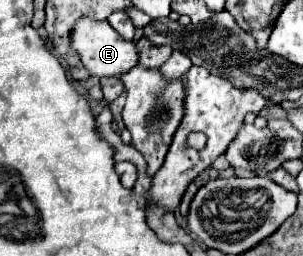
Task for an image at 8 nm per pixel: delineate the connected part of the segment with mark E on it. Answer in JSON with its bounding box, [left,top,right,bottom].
[71,19,139,77]

